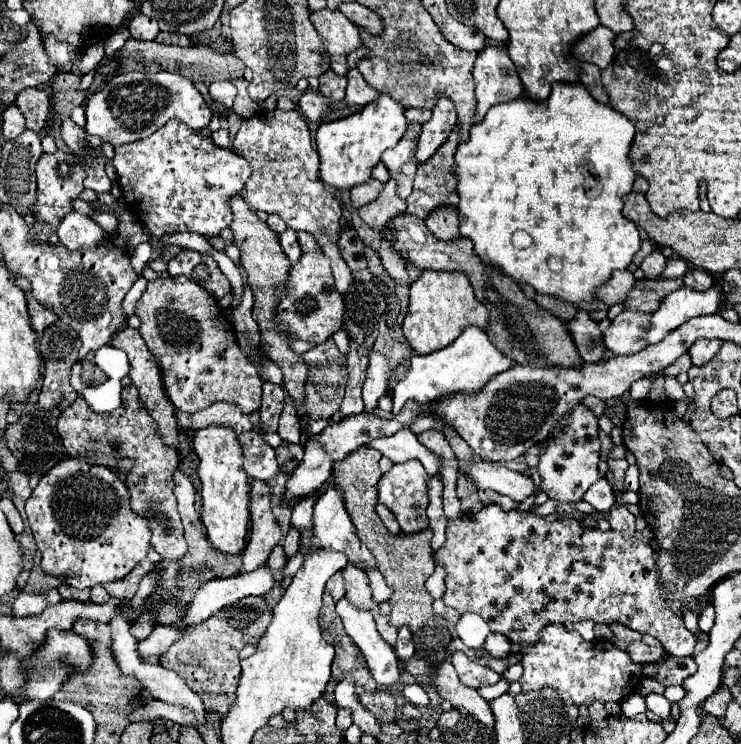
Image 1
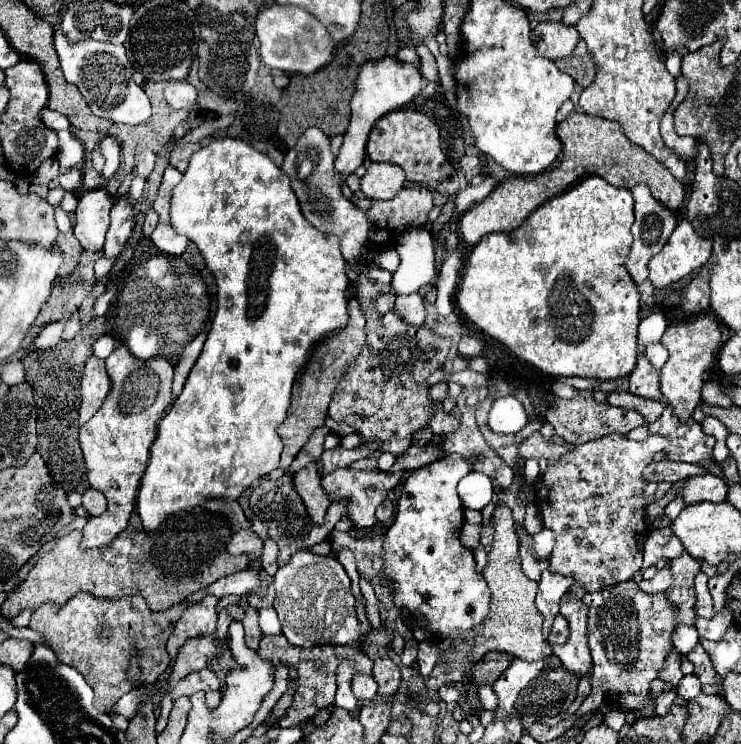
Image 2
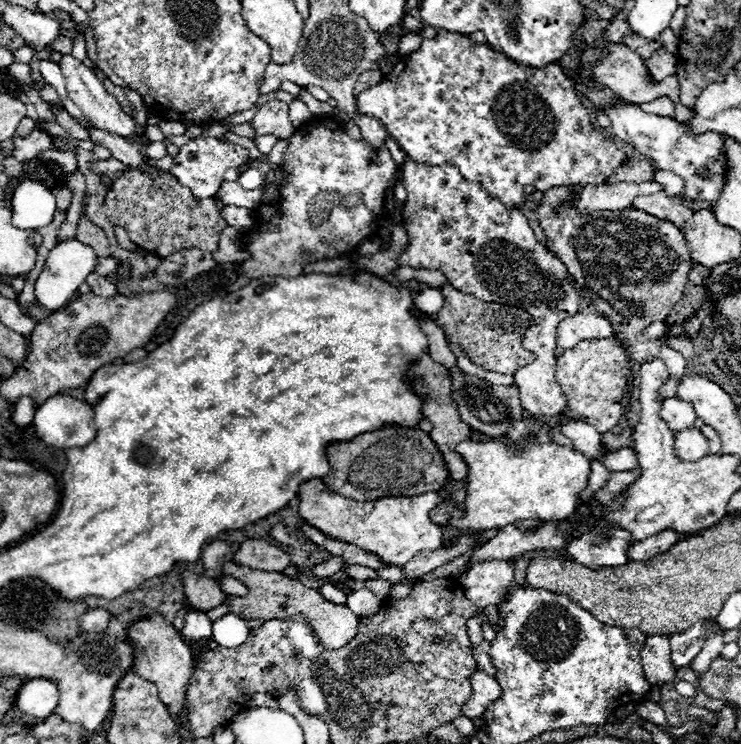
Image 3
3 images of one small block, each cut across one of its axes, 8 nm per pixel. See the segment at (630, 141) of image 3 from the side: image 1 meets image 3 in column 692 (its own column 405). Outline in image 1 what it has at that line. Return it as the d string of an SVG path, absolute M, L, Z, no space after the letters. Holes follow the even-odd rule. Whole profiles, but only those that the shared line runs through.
M410 124L402 140L394 148L382 154L382 162L386 164L390 178L396 180L398 184L396 192L400 198L406 198L412 192L412 180L418 166L418 160L414 156L418 136L420 136L420 124Z

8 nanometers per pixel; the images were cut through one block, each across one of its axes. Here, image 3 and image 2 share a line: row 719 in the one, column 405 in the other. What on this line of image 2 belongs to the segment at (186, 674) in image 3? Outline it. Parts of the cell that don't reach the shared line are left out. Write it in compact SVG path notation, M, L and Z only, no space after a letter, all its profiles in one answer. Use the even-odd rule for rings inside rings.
M372 162L360 180L360 190L364 192L366 198L388 200L396 196L396 192L404 186L404 182L406 176L400 166Z

